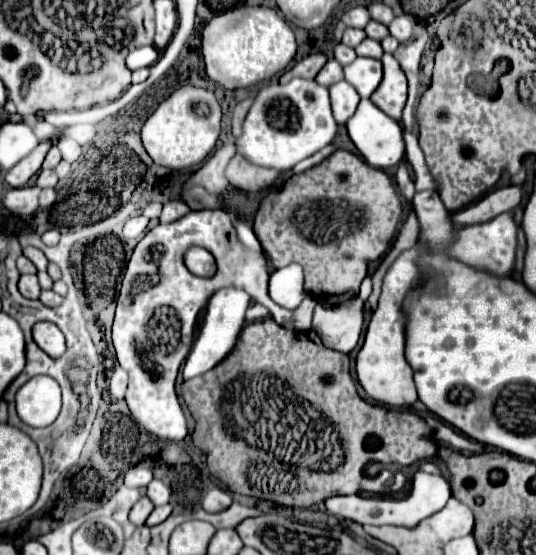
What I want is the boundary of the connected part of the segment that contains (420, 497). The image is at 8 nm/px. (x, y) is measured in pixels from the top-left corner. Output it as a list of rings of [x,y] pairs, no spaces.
[[[425,474],[425,478],[417,478],[413,484],[413,490],[407,498],[365,498],[365,496],[333,496],[325,500],[325,508],[329,514],[337,516],[337,518],[347,518],[359,524],[373,524],[373,526],[403,526],[403,528],[411,528],[417,526],[423,518],[439,512],[451,494],[449,482],[439,476],[439,474]]]

